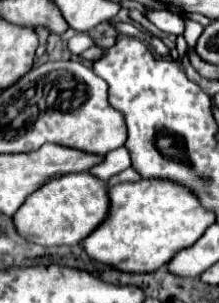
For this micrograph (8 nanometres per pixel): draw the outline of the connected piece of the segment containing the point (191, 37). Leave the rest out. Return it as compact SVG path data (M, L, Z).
M185 19L187 21L187 29L185 29L185 41L187 41L187 47L189 47L189 51L195 51L195 43L197 43L197 39L199 39L199 35L203 33L203 27L199 25L199 23L195 23L195 21L191 21L191 19Z

